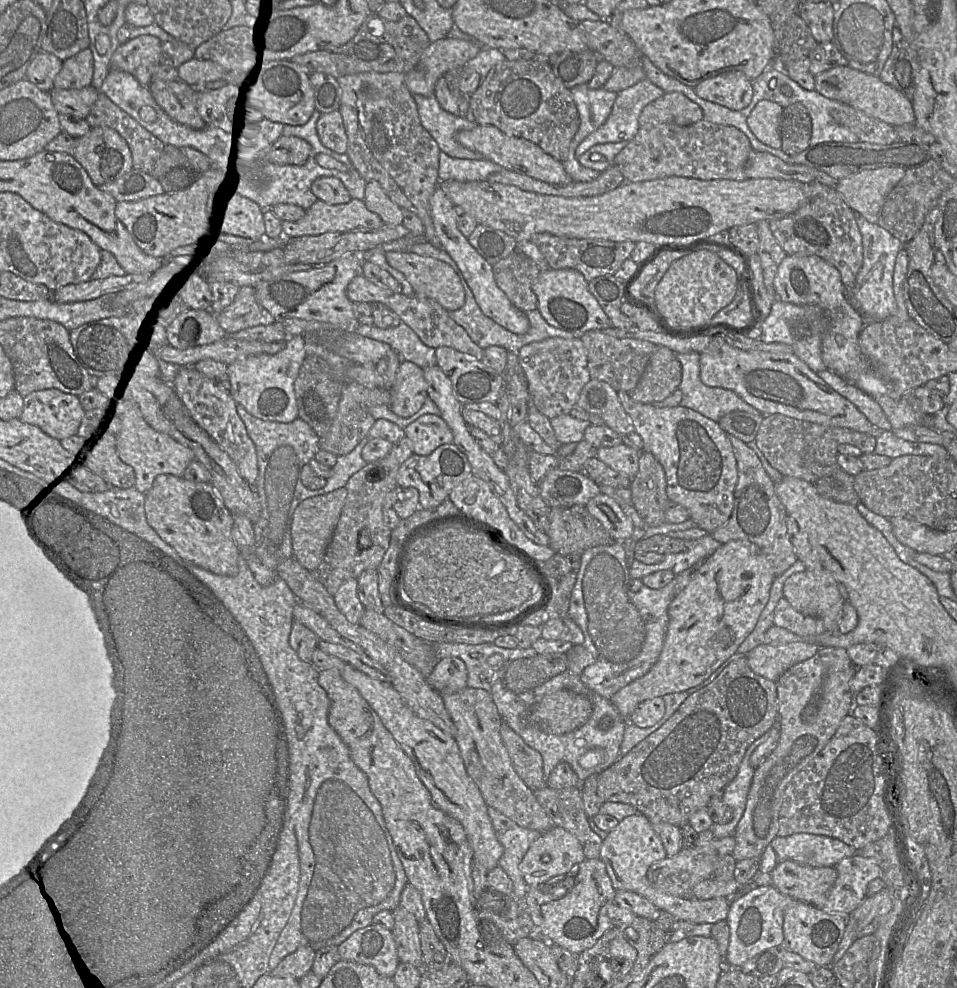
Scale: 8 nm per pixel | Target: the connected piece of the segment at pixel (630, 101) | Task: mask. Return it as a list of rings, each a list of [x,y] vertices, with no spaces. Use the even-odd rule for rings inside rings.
[[[647,78],[618,92],[606,122],[578,145],[576,158],[594,145],[630,141],[638,133],[639,117],[644,107],[664,94]]]

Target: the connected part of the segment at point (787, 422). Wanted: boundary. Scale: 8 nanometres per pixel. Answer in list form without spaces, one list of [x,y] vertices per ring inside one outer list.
[[[782,414],[764,416],[755,439],[770,465],[783,477],[793,477],[812,483],[819,493],[836,502],[857,506],[860,501],[854,489],[854,477],[837,463],[837,447],[851,444],[863,454],[874,453],[876,437],[848,428],[831,427],[798,420]]]

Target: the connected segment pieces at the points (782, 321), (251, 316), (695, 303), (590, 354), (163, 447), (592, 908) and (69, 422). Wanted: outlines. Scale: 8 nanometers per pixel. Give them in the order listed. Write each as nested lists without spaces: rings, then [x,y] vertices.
[[[775,300],[769,315],[761,322],[760,340],[765,343],[781,342],[789,345],[794,354],[813,372],[827,370],[822,360],[822,340],[828,326],[828,316],[816,305],[798,306]]]
[[[252,286],[240,287],[233,303],[220,313],[215,313],[215,317],[228,335],[258,325],[270,325],[276,321],[258,303],[255,287]]]
[[[709,249],[689,252],[673,262],[654,292],[654,301],[670,326],[677,331],[690,331],[709,321],[729,305],[737,292],[737,273]]]
[[[590,330],[581,336],[591,379],[608,383],[615,391],[631,392],[641,379],[657,346],[649,341],[615,338],[602,330]]]
[[[133,403],[123,413],[123,417],[123,426],[117,432],[118,456],[122,462],[134,469],[134,487],[145,494],[151,488],[155,477],[160,474],[172,474],[182,477],[187,465],[194,460],[192,450],[167,434],[152,428],[142,417],[138,407]]]
[[[600,858],[582,861],[571,887],[566,888],[566,893],[553,895],[553,889],[549,893],[544,885],[528,887],[526,907],[543,939],[551,945],[556,944],[580,954],[592,947],[613,926],[607,916],[607,909],[611,903],[615,903],[616,889],[606,871],[605,863]]]
[[[48,388],[24,396],[19,419],[59,440],[77,434],[83,416],[84,410],[77,396]]]

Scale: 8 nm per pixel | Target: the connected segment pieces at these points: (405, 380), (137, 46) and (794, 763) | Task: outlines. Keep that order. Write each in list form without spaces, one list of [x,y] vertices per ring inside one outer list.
[[[401,360],[390,390],[389,408],[393,413],[403,418],[415,414],[428,397],[423,369],[410,361]]]
[[[141,34],[119,44],[109,61],[110,70],[125,71],[147,87],[152,68],[159,63],[160,40],[150,34]]]
[[[820,647],[813,657],[792,666],[777,680],[780,740],[775,750],[755,769],[753,774],[745,811],[734,832],[735,848],[732,855],[736,861],[760,858],[766,847],[777,836],[779,812],[787,785],[822,751],[834,736],[841,721],[851,713],[855,705],[850,680],[856,668],[845,648]]]

